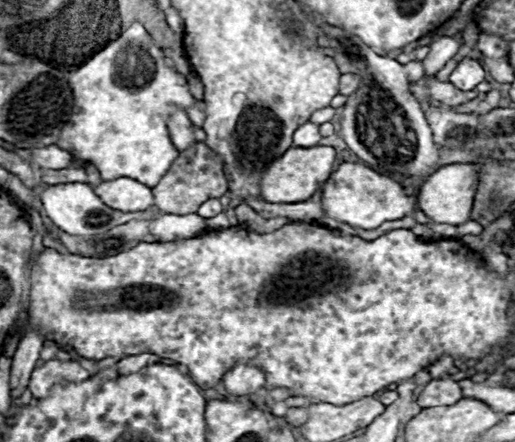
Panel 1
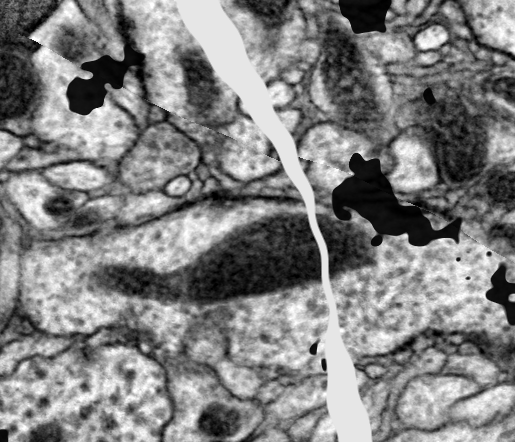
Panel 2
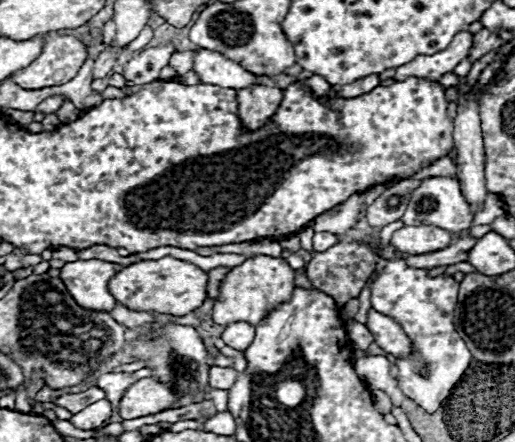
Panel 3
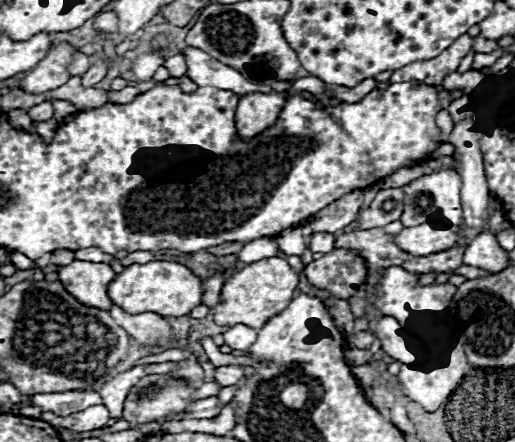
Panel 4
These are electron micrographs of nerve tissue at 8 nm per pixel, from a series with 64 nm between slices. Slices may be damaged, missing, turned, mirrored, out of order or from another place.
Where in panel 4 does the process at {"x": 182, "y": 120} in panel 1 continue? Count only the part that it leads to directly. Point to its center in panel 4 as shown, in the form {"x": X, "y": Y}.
{"x": 395, "y": 342}

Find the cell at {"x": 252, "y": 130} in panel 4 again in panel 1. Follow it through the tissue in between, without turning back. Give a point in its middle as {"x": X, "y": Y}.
{"x": 242, "y": 380}

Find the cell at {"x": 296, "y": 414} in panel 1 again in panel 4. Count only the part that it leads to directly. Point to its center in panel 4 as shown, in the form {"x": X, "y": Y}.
{"x": 177, "y": 64}

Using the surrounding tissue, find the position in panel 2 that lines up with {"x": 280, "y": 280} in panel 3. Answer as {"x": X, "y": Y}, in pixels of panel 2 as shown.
{"x": 228, "y": 153}

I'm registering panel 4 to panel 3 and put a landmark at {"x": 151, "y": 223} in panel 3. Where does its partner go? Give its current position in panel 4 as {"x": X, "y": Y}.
{"x": 151, "y": 223}

